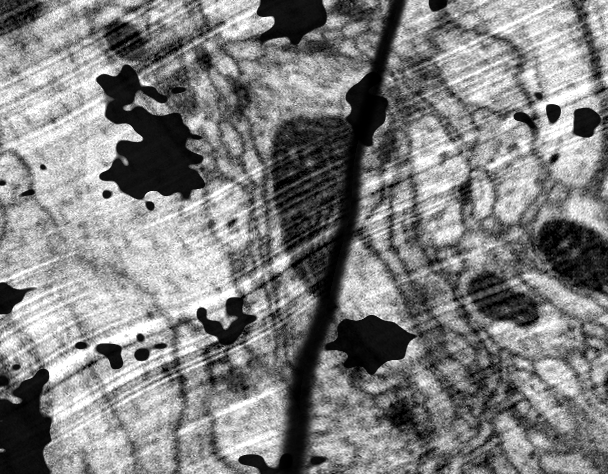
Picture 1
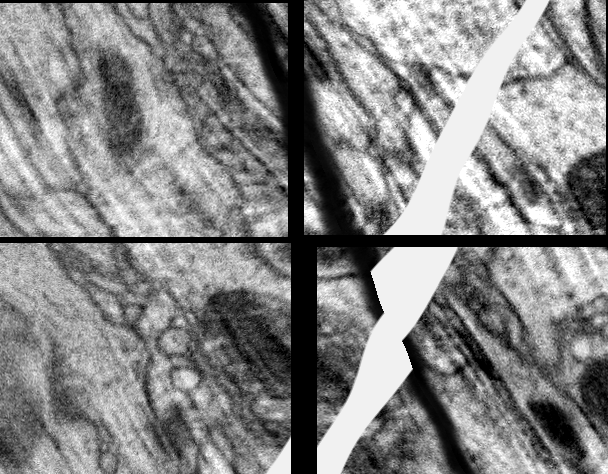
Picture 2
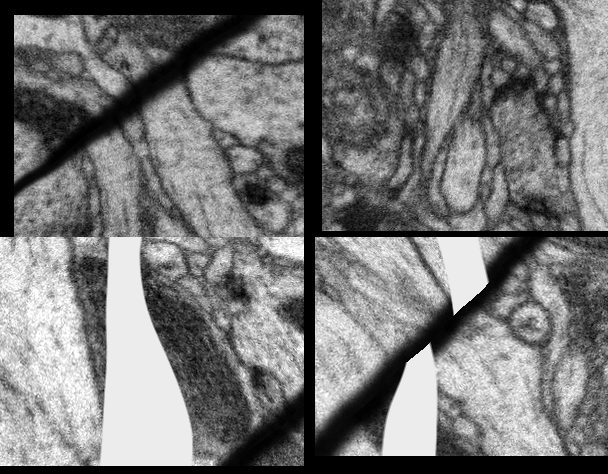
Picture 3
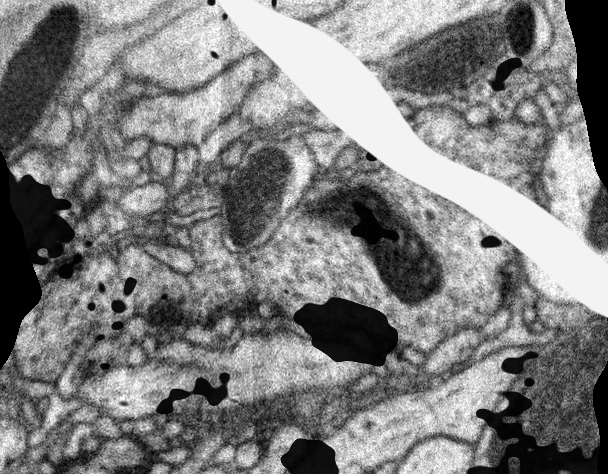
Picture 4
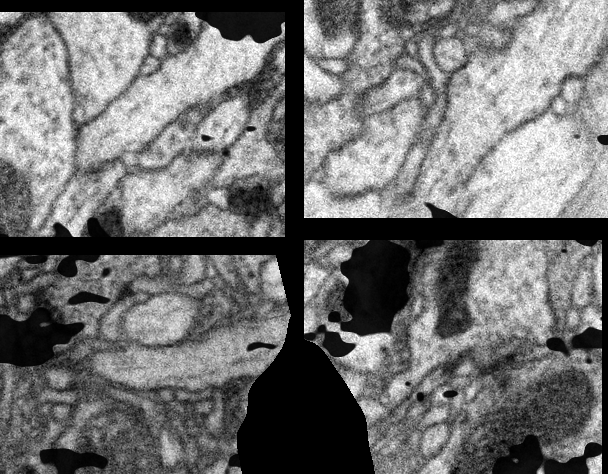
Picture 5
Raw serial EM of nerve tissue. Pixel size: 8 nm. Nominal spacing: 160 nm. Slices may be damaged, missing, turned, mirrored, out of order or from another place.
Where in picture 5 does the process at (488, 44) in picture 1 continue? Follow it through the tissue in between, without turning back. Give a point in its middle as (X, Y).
(108, 34)

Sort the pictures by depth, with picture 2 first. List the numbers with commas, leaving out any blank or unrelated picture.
2, 5, 3, 4, 1

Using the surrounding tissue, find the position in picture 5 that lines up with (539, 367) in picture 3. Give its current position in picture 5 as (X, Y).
(486, 25)

